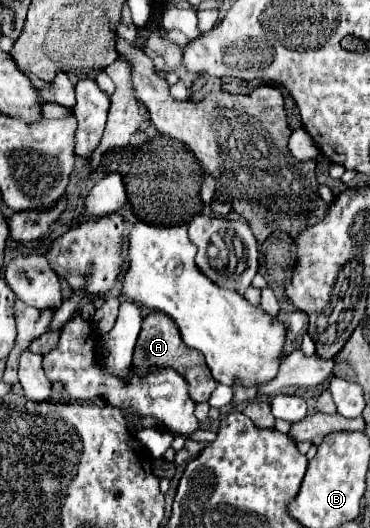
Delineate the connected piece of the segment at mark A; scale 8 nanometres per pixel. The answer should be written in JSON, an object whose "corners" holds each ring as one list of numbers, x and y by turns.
{"corners":[[154,310,144,318,142,330,140,330,140,336,138,336,138,342,136,342,136,348,134,348,132,364,134,364,134,370,140,376,146,376,150,368,172,368,172,370,176,370,188,382,188,396,194,402,208,402,210,394,218,386,214,382,214,378,210,374,210,368,206,366,206,360,202,358,202,354,194,348,188,348,182,342,176,322,160,310]]}

